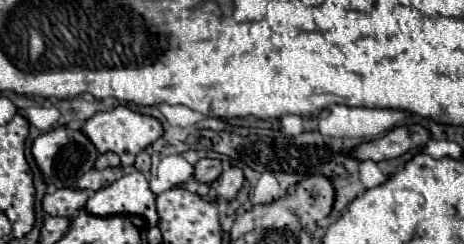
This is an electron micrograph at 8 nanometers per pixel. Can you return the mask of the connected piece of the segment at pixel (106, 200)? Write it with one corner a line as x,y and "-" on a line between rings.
129,170
115,184
91,194
85,208
95,216
143,214
157,224
155,196
139,170

